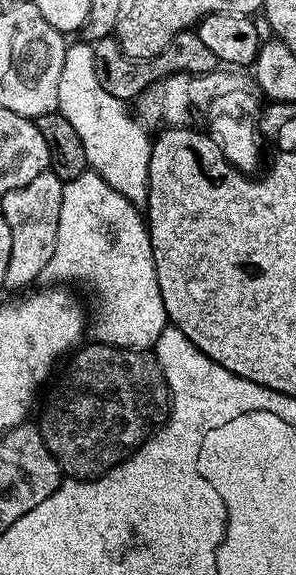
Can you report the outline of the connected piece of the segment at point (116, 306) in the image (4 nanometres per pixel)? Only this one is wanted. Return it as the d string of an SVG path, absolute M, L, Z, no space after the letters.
M88 169L77 180L63 184L61 196L61 220L57 224L57 248L43 269L42 281L47 284L71 284L84 282L95 286L95 302L99 307L93 314L94 337L108 346L125 346L128 350L150 351L163 329L169 325L165 312L165 300L161 300L161 288L157 284L157 268L153 260L151 231L148 230L140 207L134 206L117 188L109 188L105 180L94 170Z

